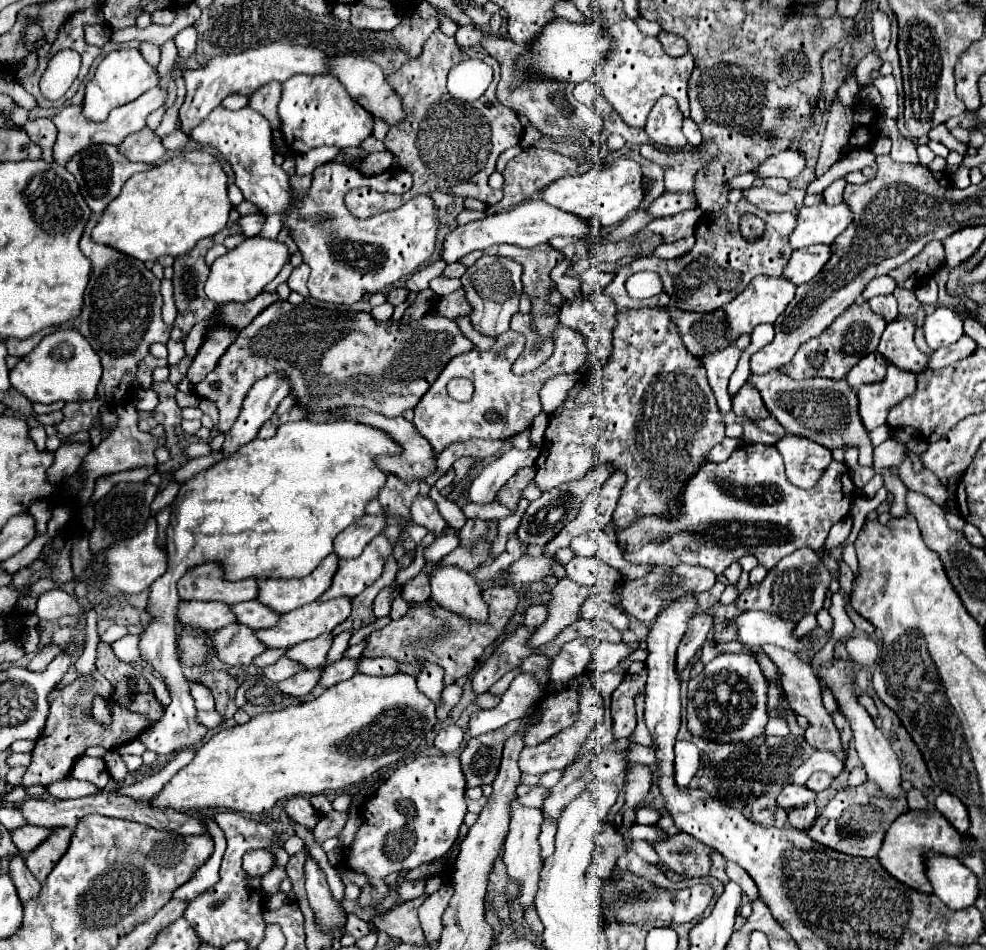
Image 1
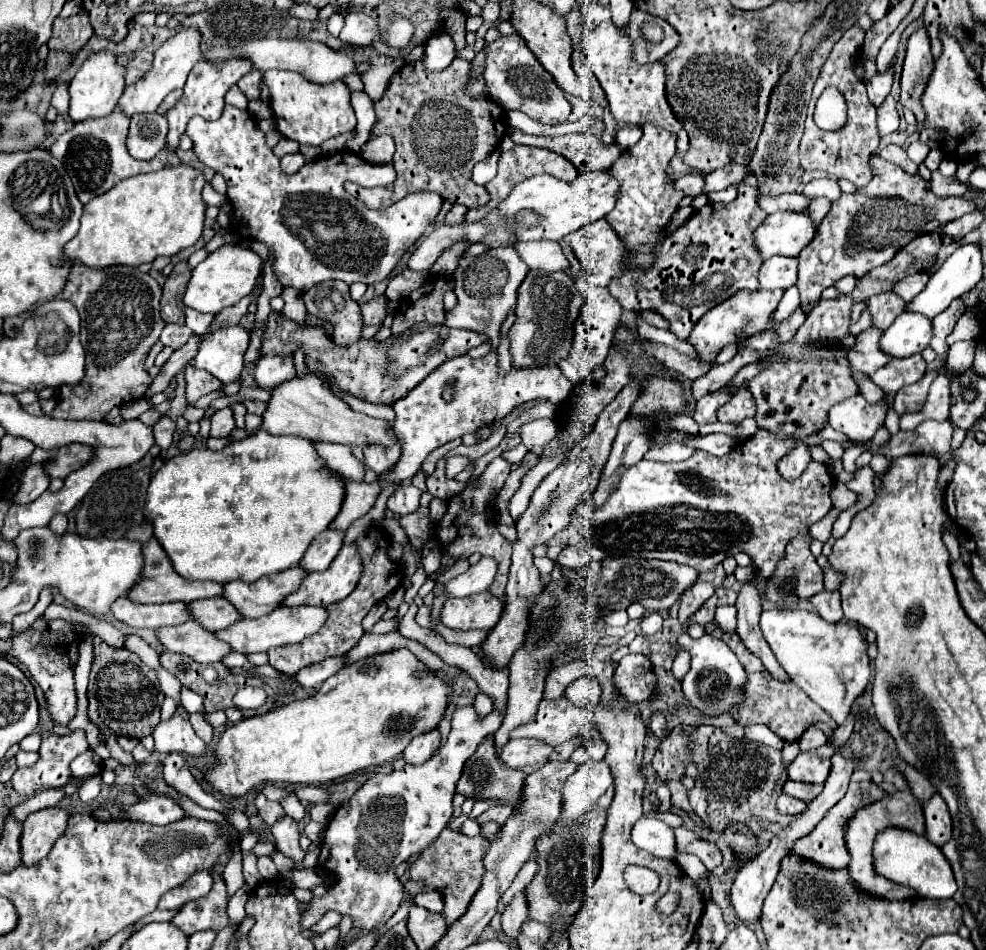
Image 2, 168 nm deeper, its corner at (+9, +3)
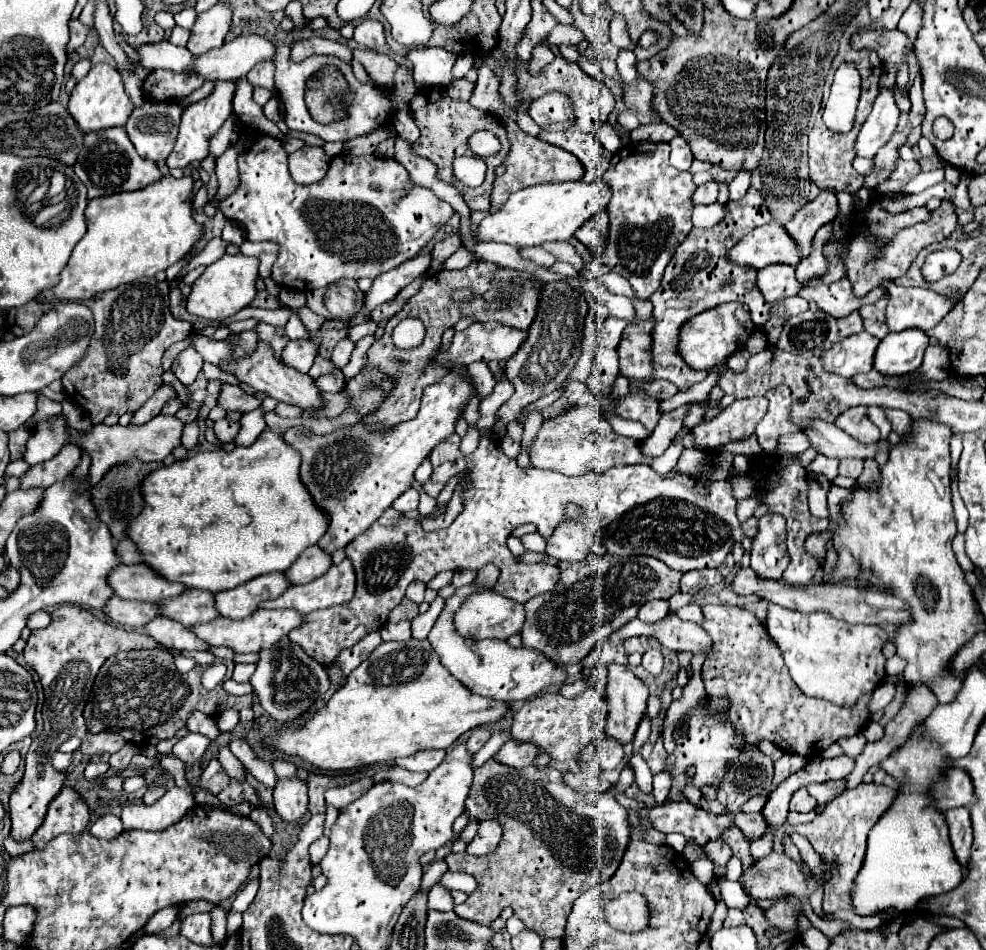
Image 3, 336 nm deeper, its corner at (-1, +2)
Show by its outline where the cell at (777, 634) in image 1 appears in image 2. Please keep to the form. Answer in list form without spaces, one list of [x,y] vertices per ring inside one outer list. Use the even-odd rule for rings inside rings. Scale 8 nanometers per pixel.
[[[764,609],[760,629],[778,663],[814,703],[818,703],[838,725],[842,725],[852,703],[870,683],[870,659],[860,629],[852,623],[826,623],[818,613],[806,609]]]

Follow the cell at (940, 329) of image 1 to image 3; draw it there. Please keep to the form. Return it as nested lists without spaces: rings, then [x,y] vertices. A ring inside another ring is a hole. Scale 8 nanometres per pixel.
[[[904,330],[888,334],[876,348],[874,370],[884,376],[906,376],[922,364],[924,350],[928,348],[928,336],[922,330]]]

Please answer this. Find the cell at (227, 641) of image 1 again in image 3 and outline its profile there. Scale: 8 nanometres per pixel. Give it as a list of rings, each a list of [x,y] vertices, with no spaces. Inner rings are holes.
[[[154,618],[146,626],[146,634],[152,636],[158,644],[166,648],[178,648],[178,650],[208,650],[208,644],[196,638],[186,626],[180,622],[174,622],[170,618]]]

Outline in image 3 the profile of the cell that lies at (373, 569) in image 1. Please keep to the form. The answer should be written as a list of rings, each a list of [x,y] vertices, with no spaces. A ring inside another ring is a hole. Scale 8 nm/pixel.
[[[342,560],[338,566],[332,566],[328,574],[302,584],[302,586],[288,586],[280,598],[272,602],[260,602],[262,608],[292,608],[300,614],[308,614],[312,610],[330,608],[336,604],[344,604],[354,596],[354,568],[352,562]]]

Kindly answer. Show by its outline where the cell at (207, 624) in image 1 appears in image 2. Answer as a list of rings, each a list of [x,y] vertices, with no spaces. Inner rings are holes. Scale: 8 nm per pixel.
[[[118,599],[112,605],[112,615],[122,623],[142,629],[152,627],[160,629],[166,625],[182,625],[190,621],[188,603],[174,601],[174,603],[160,603],[160,605],[142,605],[130,599]]]

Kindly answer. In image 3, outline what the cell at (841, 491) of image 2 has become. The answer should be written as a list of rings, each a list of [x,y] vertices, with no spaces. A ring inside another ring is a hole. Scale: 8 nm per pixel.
[[[838,486],[830,488],[830,492],[828,492],[828,510],[830,510],[832,518],[836,518],[840,502],[846,500],[846,498],[850,498],[850,490],[848,488],[838,488]]]

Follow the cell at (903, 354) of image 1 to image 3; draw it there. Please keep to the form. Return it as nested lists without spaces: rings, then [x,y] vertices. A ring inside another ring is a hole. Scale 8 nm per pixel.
[[[868,332],[852,334],[822,354],[824,370],[846,378],[868,372],[872,370],[872,358],[878,344],[880,340]]]

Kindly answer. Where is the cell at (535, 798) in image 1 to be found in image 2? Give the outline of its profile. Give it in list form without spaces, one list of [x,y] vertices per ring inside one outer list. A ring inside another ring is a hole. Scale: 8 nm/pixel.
[[[496,805],[496,807],[488,809],[486,813],[482,813],[482,815],[478,817],[478,823],[482,825],[482,823],[486,823],[486,821],[496,821],[498,825],[504,825],[506,819],[510,817],[510,813],[512,813],[512,809],[510,809],[508,805]]]

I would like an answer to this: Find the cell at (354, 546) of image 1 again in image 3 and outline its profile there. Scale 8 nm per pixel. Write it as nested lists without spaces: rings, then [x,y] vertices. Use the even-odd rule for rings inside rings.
[[[310,546],[300,554],[300,558],[286,570],[288,582],[292,584],[306,584],[314,578],[320,578],[332,566],[332,558],[322,552],[318,546]]]

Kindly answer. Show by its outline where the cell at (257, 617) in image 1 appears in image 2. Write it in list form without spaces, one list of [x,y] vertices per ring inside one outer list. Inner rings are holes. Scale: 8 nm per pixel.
[[[224,597],[214,599],[200,599],[190,603],[190,611],[194,621],[198,621],[202,627],[218,631],[234,625],[234,621],[240,621],[238,613],[234,613],[234,607]]]

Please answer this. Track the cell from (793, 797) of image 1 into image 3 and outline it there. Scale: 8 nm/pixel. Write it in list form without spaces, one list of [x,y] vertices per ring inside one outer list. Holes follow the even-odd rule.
[[[832,780],[832,782],[822,782],[822,784],[812,784],[808,786],[810,796],[818,800],[818,804],[826,804],[840,796],[846,790],[846,780]]]

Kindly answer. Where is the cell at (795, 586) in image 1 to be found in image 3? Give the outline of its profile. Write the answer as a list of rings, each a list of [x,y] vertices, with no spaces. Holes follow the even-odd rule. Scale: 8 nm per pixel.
[[[816,532],[812,536],[808,536],[806,540],[806,550],[814,556],[814,558],[824,558],[826,556],[826,542],[830,540],[830,532]]]

